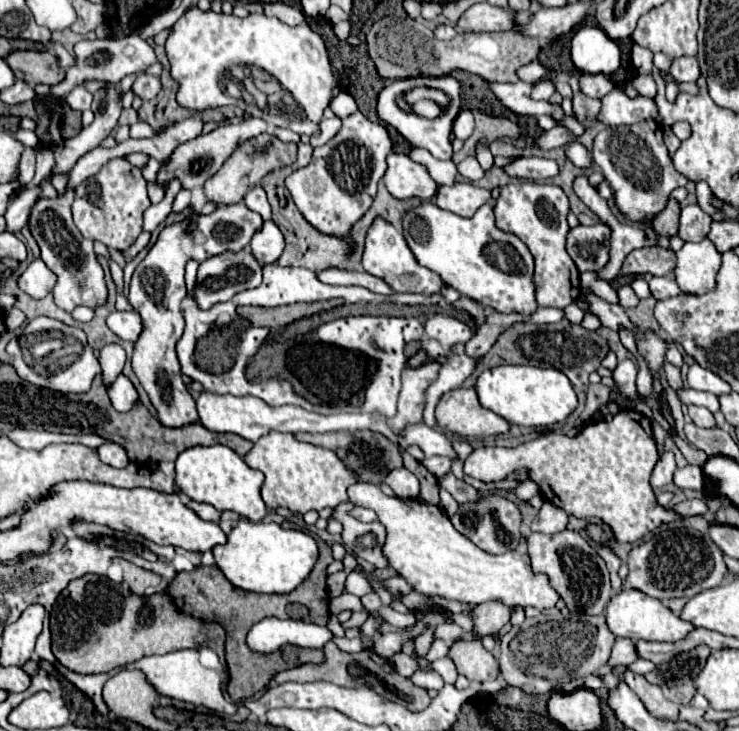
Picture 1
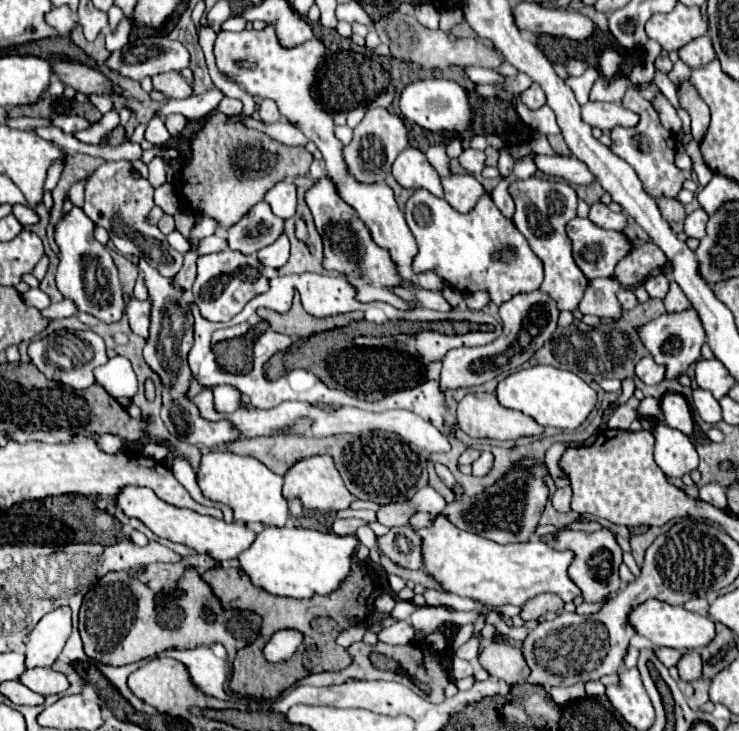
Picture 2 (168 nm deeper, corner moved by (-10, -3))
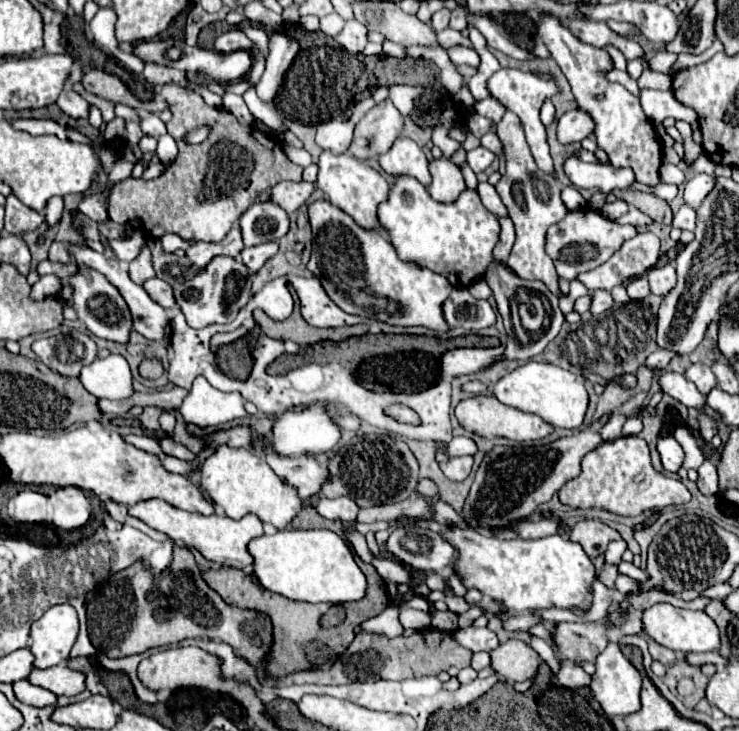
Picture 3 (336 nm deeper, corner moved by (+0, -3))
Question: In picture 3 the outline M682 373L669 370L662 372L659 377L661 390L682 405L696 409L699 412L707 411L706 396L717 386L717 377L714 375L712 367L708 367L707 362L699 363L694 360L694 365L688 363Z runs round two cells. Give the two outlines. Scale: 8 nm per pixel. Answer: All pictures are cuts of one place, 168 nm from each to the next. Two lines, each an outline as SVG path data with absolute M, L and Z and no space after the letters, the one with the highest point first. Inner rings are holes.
M694 360L694 365L688 363L687 368L684 367L683 373L687 381L696 385L698 392L702 396L708 396L708 393L717 386L717 377L714 375L712 367L708 367L707 362L699 363L699 360Z
M673 370L662 372L659 379L659 385L664 393L671 395L690 409L696 409L699 412L707 411L706 396L702 396L702 393L698 392L694 383L687 381L683 372L678 373Z

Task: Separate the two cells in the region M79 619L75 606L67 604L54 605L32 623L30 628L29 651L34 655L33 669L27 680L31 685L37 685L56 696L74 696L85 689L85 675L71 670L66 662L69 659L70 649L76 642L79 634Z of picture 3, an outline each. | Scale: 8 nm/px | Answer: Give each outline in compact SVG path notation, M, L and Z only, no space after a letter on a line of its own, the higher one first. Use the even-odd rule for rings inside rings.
M59 604L48 608L30 628L29 651L34 655L33 668L66 664L79 634L78 627L75 606Z
M66 664L52 666L46 669L33 668L27 680L31 685L37 685L56 696L74 696L85 689L85 675L71 670Z

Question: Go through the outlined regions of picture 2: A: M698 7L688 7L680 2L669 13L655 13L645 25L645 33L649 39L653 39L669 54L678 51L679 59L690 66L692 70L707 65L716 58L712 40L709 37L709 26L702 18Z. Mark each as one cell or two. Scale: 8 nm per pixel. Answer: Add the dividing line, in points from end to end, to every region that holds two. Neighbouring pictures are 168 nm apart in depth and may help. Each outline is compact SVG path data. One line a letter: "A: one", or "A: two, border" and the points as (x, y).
A: two, border (707, 33), (689, 40), (678, 50)

